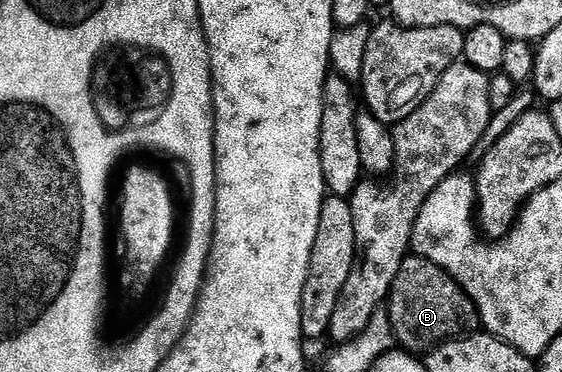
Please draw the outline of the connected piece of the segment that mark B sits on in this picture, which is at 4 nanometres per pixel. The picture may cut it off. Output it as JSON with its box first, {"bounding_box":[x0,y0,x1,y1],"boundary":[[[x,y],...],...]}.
{"bounding_box":[388,256,476,352],"boundary":[[[408,256],[404,260],[392,284],[388,299],[388,315],[397,345],[410,352],[426,352],[435,346],[441,346],[443,342],[450,341],[451,338],[463,337],[471,329],[469,326],[476,322],[474,301],[462,291],[461,286],[445,270],[441,270],[427,258],[417,256]]]}

